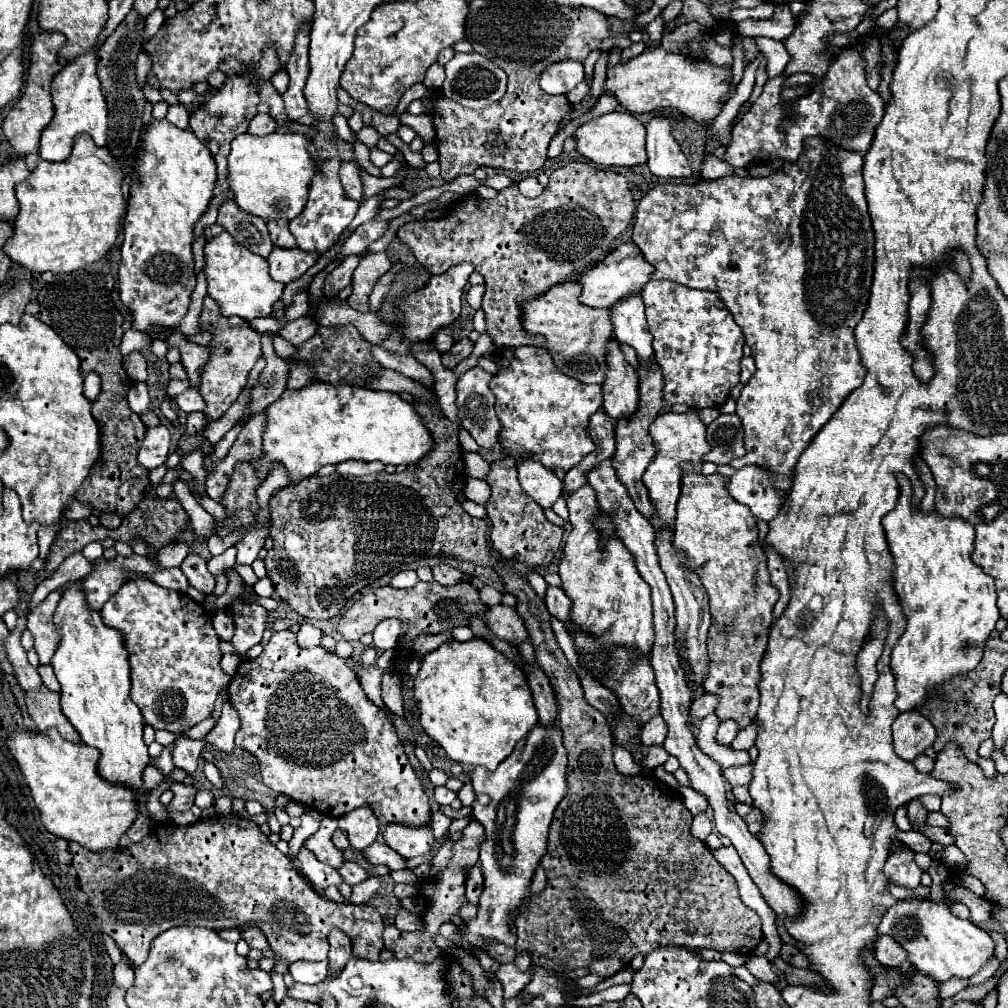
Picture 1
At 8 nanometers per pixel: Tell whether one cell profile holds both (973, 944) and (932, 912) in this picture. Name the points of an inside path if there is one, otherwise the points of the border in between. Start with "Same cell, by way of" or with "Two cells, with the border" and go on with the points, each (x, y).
Same cell, by way of (952, 934)

